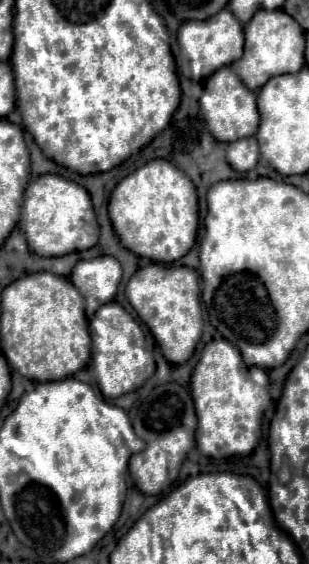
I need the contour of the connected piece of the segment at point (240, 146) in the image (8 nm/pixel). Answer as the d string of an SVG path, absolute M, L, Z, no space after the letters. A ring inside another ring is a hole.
M245 137L245 139L237 139L237 141L229 143L227 145L227 161L239 173L255 169L257 161L259 161L257 139L255 137Z

